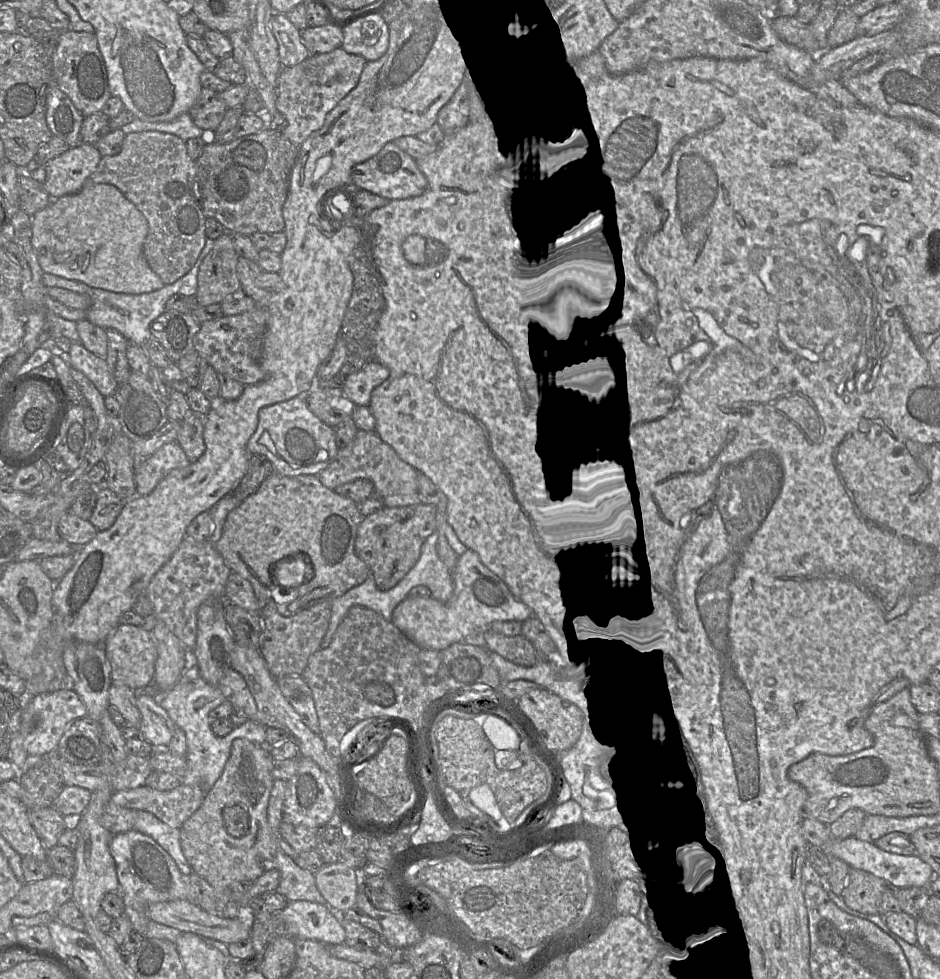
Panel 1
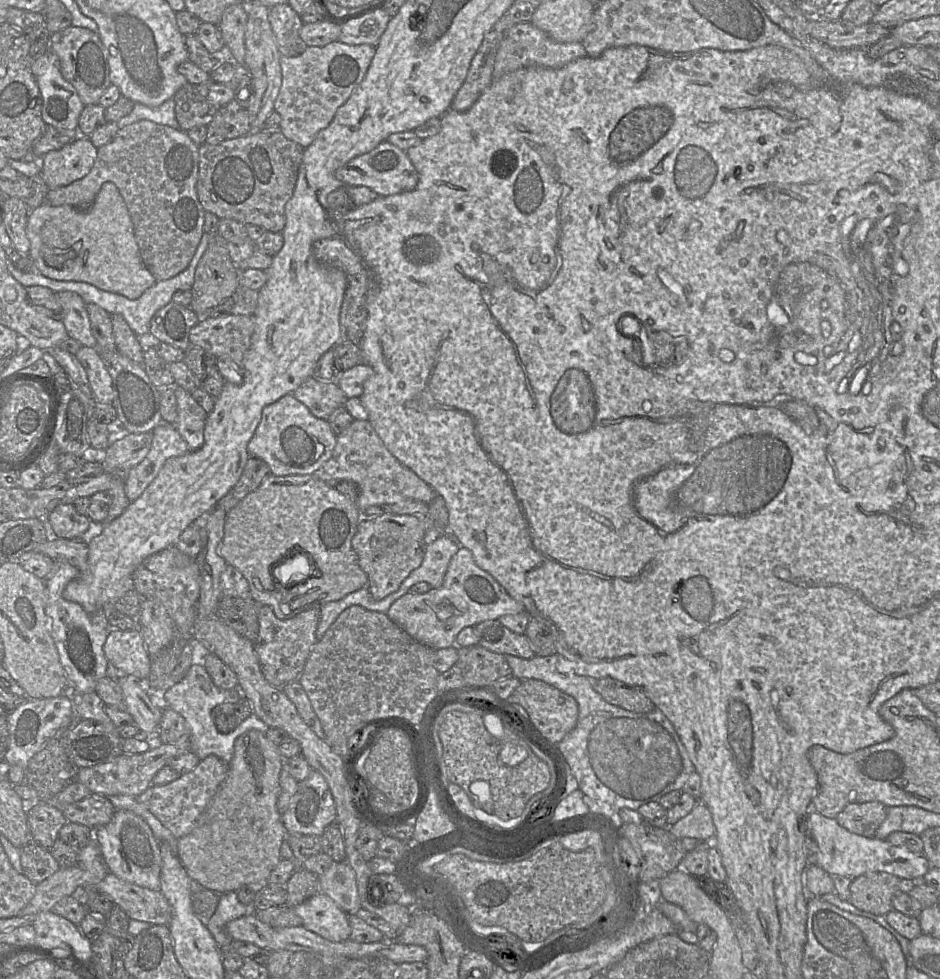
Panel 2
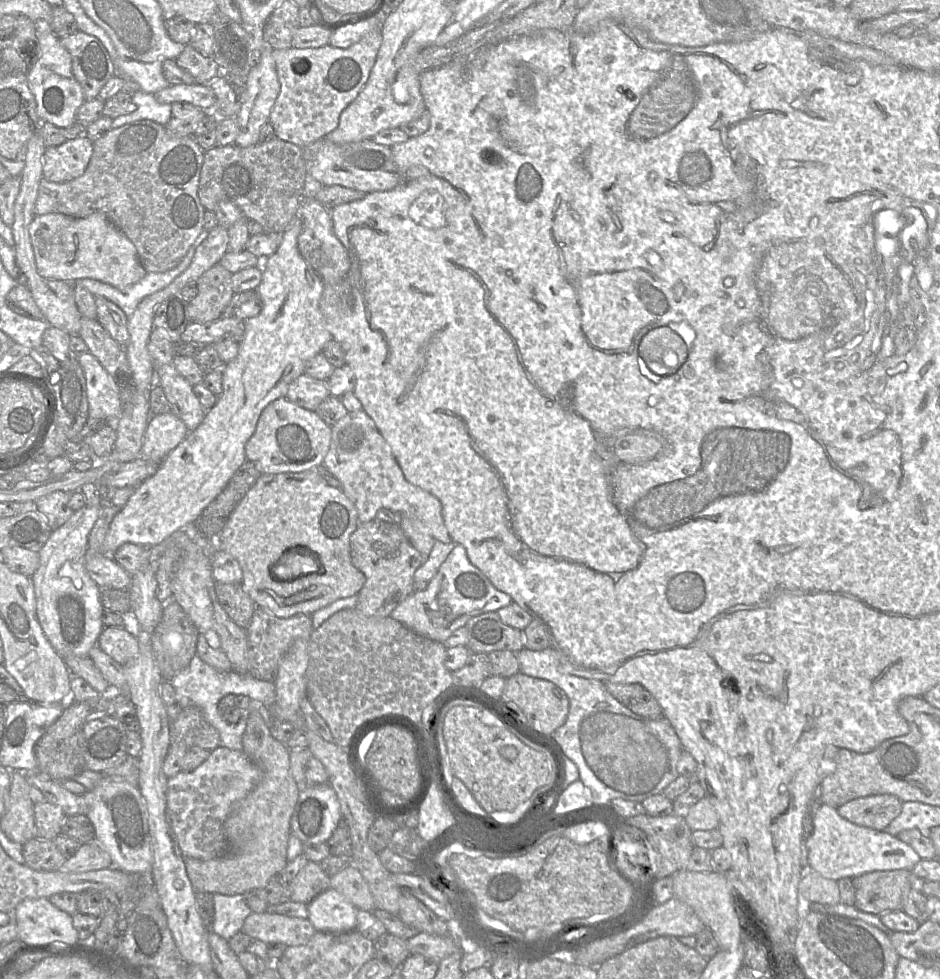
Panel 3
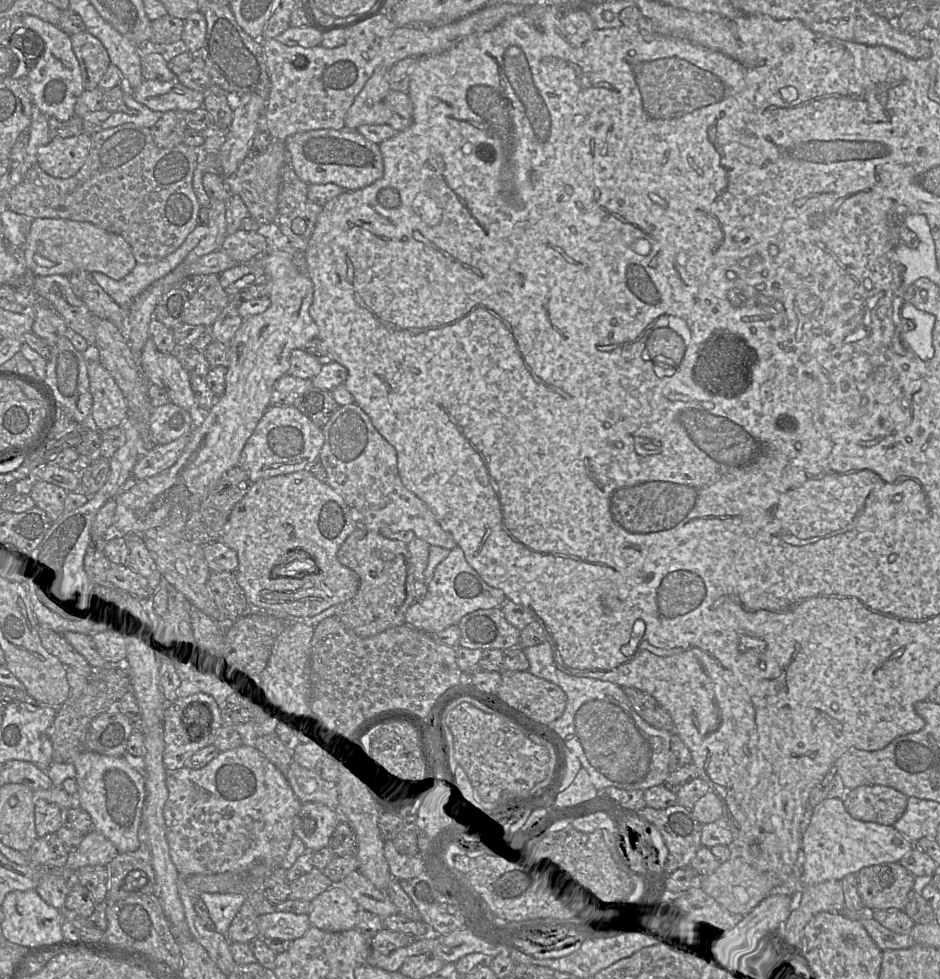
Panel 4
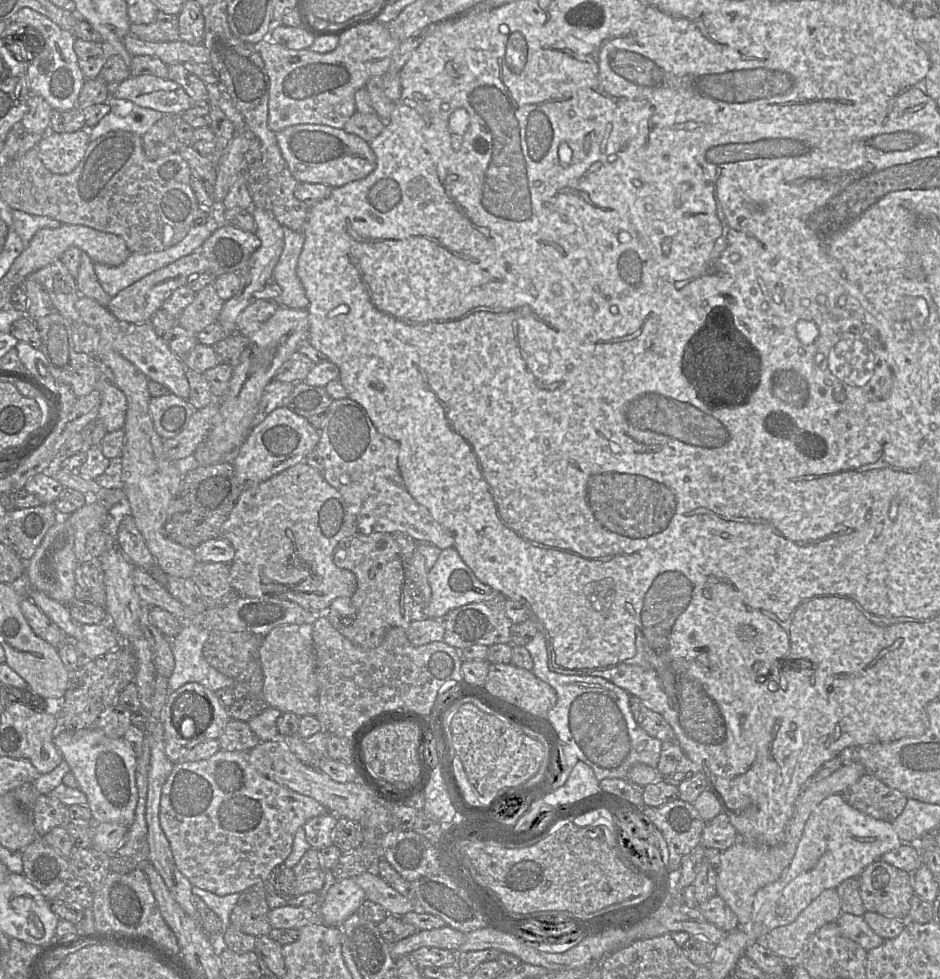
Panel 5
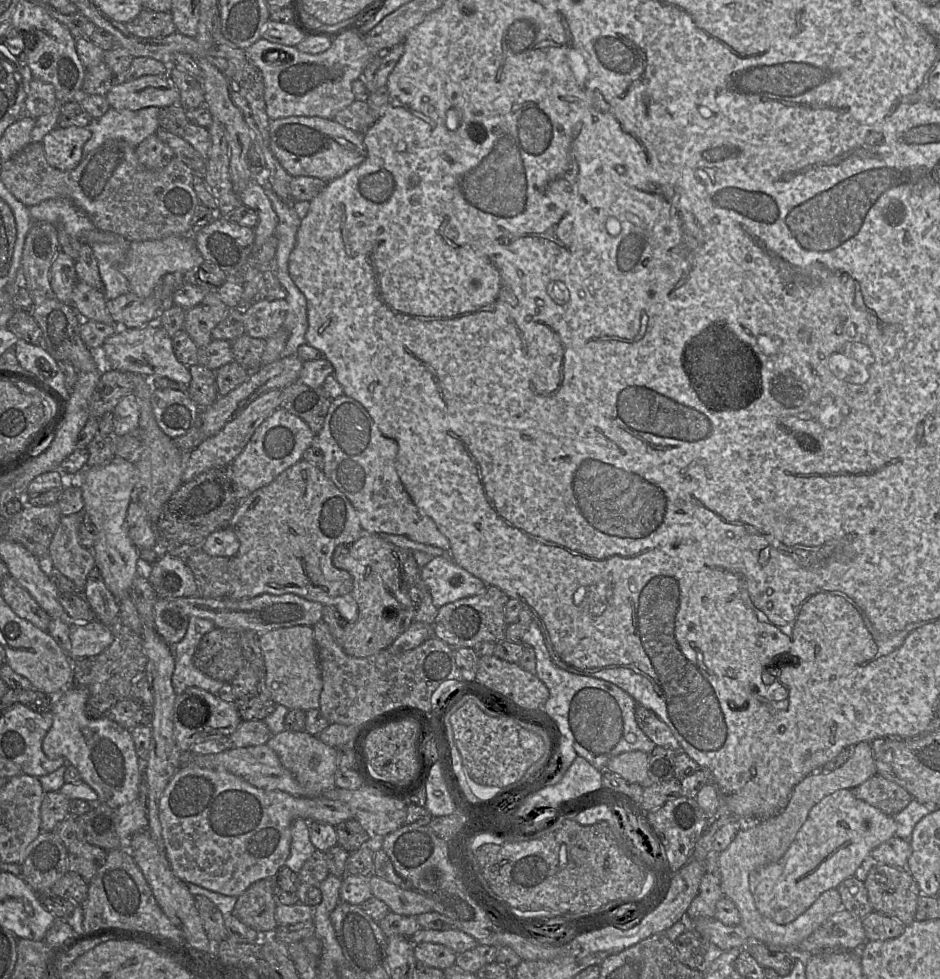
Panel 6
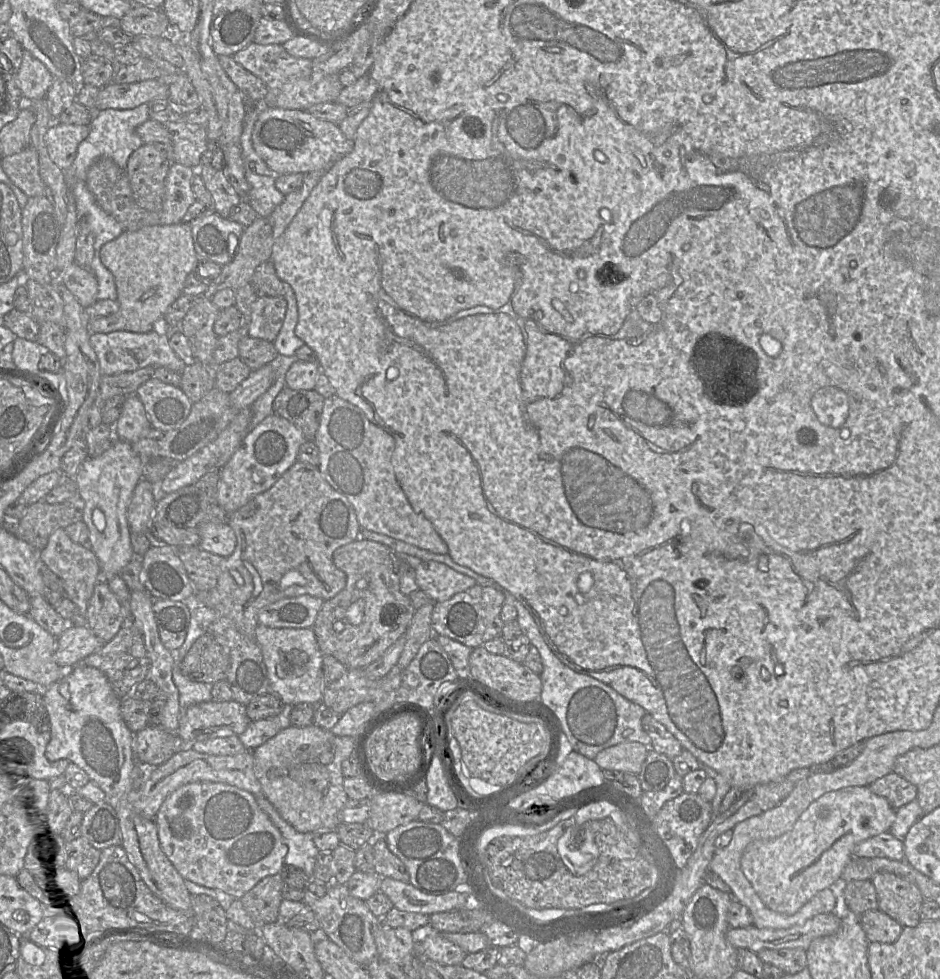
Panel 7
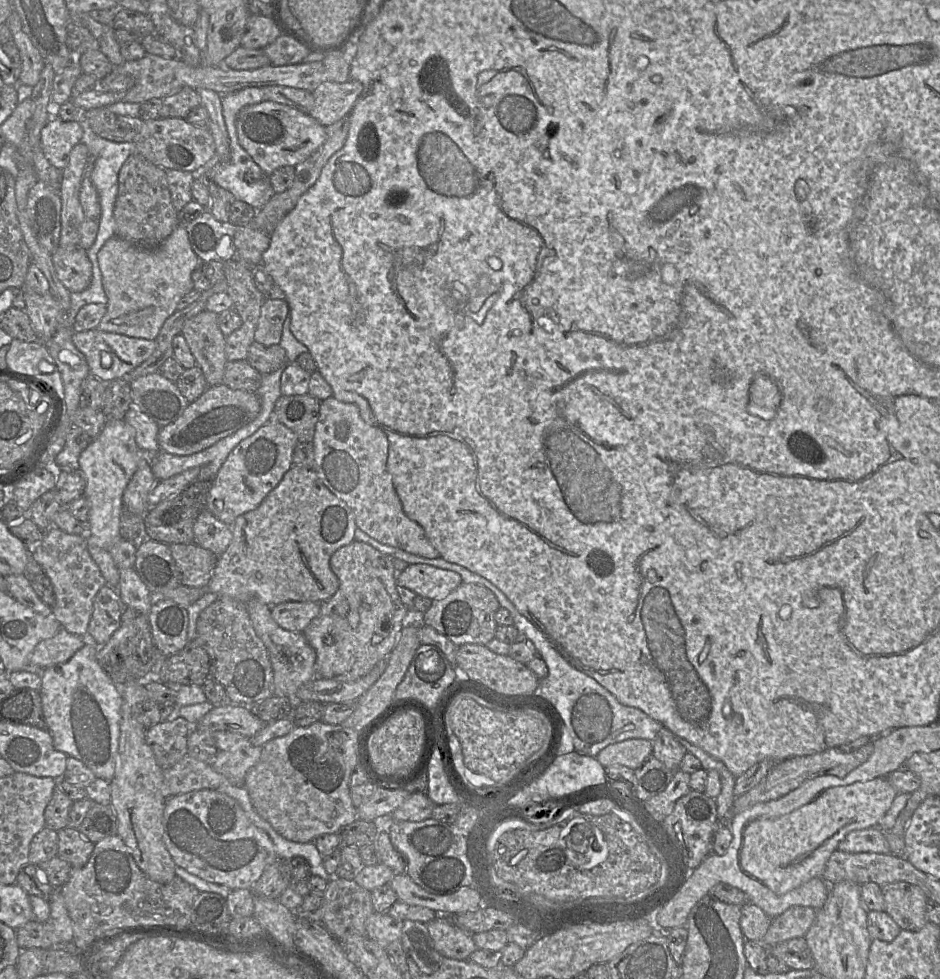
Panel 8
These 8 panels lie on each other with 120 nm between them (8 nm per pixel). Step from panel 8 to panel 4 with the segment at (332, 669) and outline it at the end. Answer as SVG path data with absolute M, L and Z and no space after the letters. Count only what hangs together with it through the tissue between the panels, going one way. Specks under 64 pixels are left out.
M356 528L340 546L337 559L359 576L357 593L339 604L335 615L350 632L369 638L390 627L406 624L405 612L415 602L415 578L407 544L387 538L377 531Z

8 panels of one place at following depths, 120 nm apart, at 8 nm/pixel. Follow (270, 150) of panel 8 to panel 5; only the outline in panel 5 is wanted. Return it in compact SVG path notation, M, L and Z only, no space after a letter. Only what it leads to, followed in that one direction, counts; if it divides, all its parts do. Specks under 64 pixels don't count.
M297 124L276 133L283 158L298 182L324 183L340 187L369 175L376 167L370 144L344 128L324 124Z

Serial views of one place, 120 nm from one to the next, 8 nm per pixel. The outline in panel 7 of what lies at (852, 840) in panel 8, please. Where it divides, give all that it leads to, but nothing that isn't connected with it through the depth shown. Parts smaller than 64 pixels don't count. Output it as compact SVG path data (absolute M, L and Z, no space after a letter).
M889 831L883 832L858 843L853 850L853 857L901 861L904 860L904 844Z

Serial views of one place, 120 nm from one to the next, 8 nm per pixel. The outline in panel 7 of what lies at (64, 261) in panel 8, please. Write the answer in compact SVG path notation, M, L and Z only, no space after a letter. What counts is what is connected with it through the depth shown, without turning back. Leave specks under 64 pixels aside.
M73 262L58 272L58 277L84 308L97 301L98 283L91 270Z

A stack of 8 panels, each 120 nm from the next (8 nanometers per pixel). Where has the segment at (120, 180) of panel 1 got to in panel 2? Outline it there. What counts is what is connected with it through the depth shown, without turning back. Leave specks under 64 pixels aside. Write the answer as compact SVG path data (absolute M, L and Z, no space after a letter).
M140 120L120 128L114 139L97 148L97 156L90 172L67 186L48 189L45 202L52 206L70 205L79 210L92 206L106 182L113 183L129 211L135 239L144 266L156 281L170 279L185 270L201 241L204 213L196 191L199 170L199 147L188 137L187 132L149 120Z

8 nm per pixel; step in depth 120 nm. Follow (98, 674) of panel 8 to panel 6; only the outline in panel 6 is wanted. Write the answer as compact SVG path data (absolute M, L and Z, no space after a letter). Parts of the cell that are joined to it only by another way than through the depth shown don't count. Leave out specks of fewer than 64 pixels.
M70 685L56 696L52 708L53 724L43 739L42 749L50 759L64 757L79 771L82 781L98 795L98 802L116 810L139 796L142 761L138 758L130 730L103 716L89 718L85 708L89 690Z

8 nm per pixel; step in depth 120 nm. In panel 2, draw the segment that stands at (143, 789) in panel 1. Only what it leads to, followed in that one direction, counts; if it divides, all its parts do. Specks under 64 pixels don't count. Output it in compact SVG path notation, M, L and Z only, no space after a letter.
M215 755L201 760L190 772L180 775L176 780L164 785L151 785L143 793L136 796L172 834L178 839L189 834L196 825L200 815L218 791L228 773L229 763Z

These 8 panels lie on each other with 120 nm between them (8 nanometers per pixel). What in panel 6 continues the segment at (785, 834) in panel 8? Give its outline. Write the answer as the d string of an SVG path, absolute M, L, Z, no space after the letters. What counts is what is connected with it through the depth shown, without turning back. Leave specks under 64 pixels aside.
M851 789L837 790L814 805L785 854L776 862L749 875L750 891L757 910L779 925L803 914L825 891L836 889L845 879L861 875L870 853L895 836L892 816L856 798Z

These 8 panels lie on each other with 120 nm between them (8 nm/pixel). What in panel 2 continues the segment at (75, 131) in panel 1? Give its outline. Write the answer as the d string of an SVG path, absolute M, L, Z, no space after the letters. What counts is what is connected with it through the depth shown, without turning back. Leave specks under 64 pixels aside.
M50 50L31 66L42 97L42 119L59 131L77 131L84 104L76 89L61 74L58 58Z

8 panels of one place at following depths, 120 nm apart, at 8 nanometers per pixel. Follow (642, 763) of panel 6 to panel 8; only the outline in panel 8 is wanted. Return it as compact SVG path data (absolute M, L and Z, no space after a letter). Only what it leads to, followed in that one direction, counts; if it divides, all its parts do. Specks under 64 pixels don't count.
M627 739L608 745L598 753L596 759L603 767L623 765L635 770L652 755L652 749L652 741Z

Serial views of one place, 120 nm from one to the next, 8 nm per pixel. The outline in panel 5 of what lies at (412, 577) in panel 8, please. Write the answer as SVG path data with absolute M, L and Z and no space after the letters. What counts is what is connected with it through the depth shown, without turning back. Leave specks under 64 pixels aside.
M454 547L440 552L434 566L428 571L428 582L431 587L430 601L422 604L423 606L417 606L417 608L421 608L421 614L425 618L438 620L442 620L453 609L491 599L495 594L500 593L482 583L464 563Z

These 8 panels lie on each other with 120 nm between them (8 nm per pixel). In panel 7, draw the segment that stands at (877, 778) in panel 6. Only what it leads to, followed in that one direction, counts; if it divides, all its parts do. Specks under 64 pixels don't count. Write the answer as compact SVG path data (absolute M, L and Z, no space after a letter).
M893 771L872 782L868 788L874 794L886 798L894 809L900 808L917 797L916 787Z

